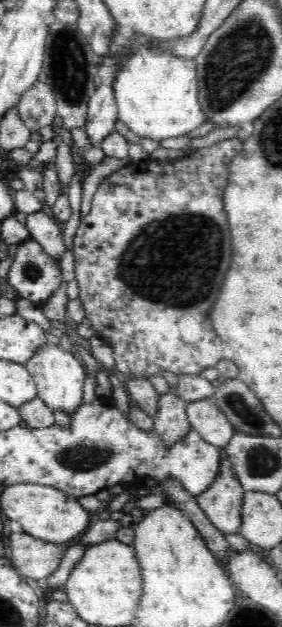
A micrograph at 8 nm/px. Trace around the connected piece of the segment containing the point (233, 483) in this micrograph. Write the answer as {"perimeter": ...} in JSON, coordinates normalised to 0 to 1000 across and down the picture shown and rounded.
{"perimeter":[[[780,715],[770,756],[716,786],[691,791],[702,809],[794,853],[855,847],[855,815],[865,778],[830,754],[823,737],[798,715]]]}

